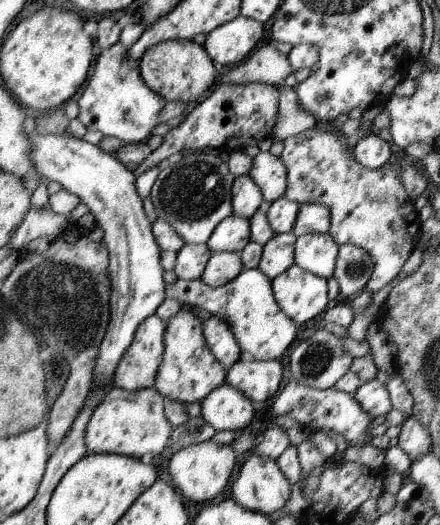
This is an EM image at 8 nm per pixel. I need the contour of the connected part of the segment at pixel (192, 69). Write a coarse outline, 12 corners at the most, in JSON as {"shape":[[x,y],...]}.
{"shape":[[193,40],[152,45],[144,83],[168,103],[191,105],[217,75]]}

